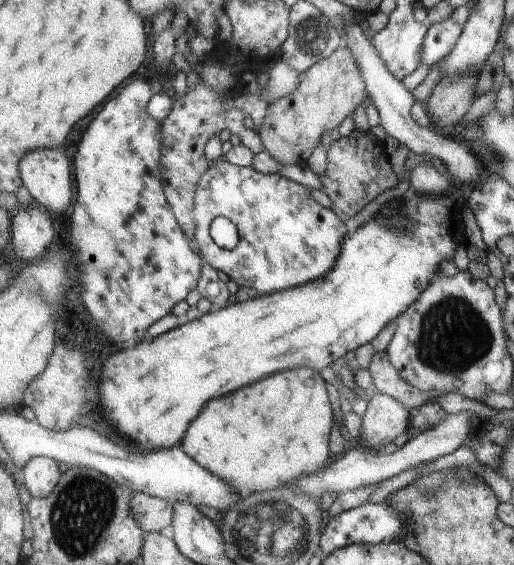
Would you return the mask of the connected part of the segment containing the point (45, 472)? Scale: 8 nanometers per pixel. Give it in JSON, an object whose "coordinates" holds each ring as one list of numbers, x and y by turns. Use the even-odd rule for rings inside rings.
{"coordinates":[[40,456,28,462,22,478,32,496,46,498,50,496,50,492,54,492,54,488,58,488,58,482,62,480,62,470,54,458]]}

